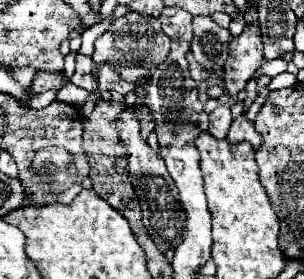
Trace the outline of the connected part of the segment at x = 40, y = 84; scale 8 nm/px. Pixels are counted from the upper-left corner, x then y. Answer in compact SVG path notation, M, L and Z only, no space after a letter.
M39 72L35 78L33 78L33 88L39 92L39 90L51 90L51 88L61 88L61 84L65 84L63 76L51 76L47 72Z

